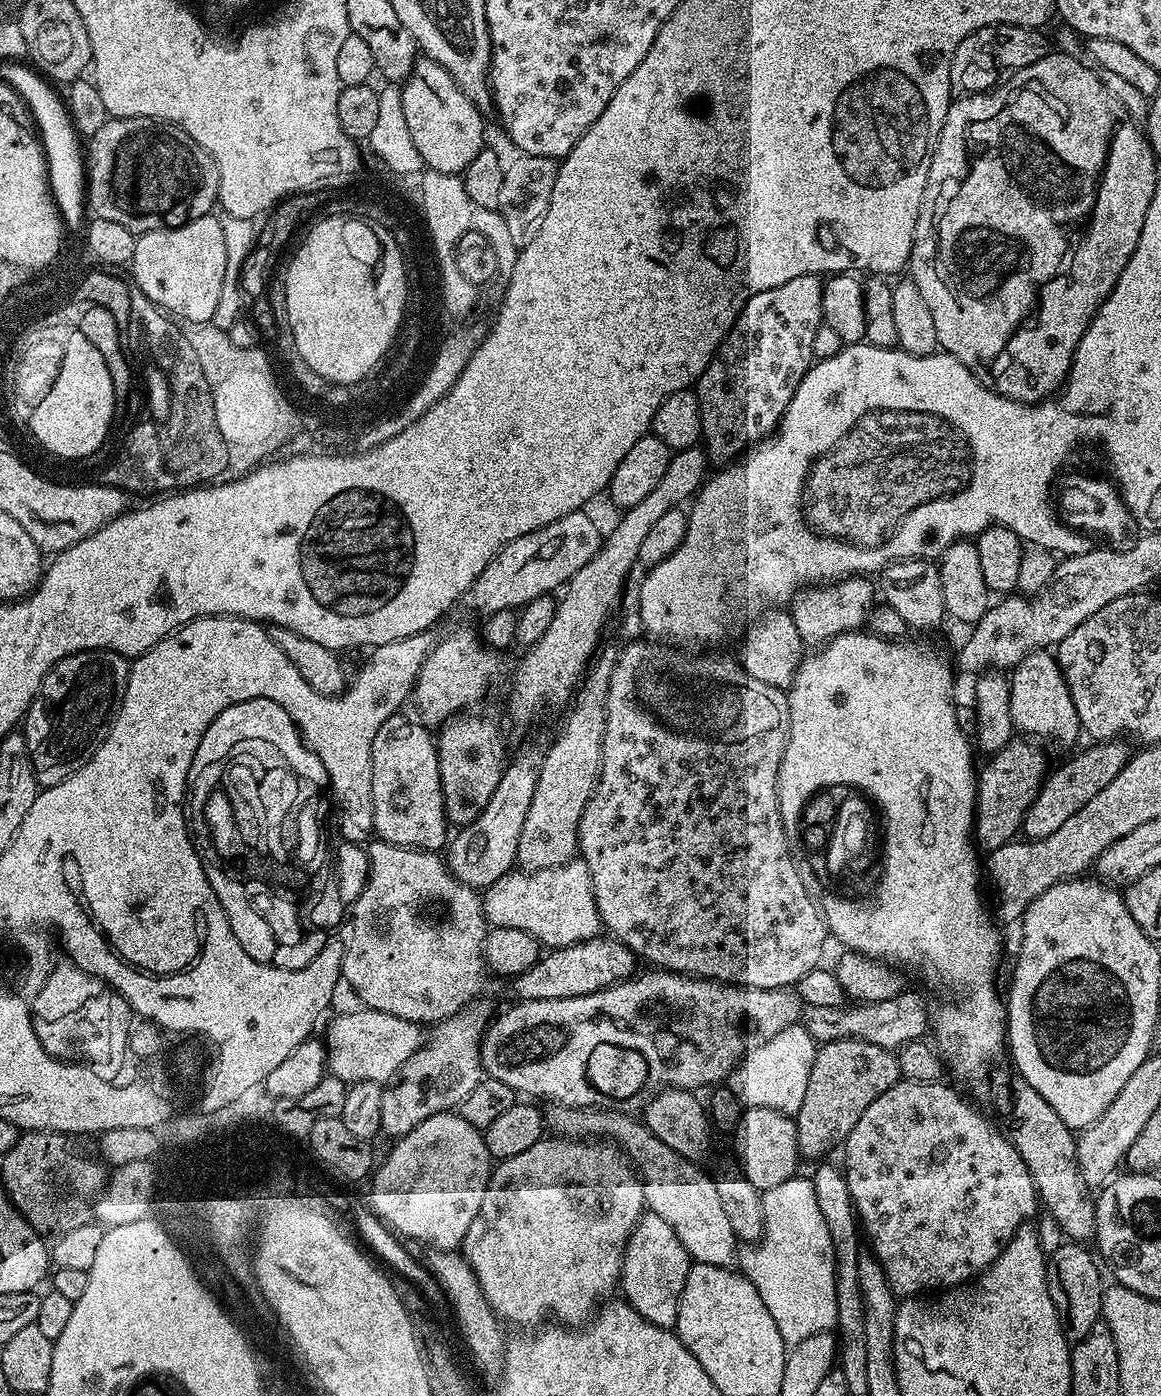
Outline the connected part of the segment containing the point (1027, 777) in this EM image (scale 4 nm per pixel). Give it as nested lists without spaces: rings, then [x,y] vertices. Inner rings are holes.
[[[1013,738],[1001,752],[989,759],[992,761],[985,768],[979,769],[974,840],[981,849],[991,850],[1009,843],[1015,837],[1012,835],[1023,825],[1026,810],[1034,802],[1040,792],[1040,785],[1046,779],[1044,756],[1035,746],[1031,739]]]

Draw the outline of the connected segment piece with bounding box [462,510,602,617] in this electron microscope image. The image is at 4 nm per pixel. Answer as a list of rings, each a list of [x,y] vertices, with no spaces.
[[[571,512],[550,522],[550,526],[542,526],[507,544],[469,586],[462,604],[485,617],[494,614],[494,610],[519,610],[534,598],[555,593],[556,587],[567,585],[568,579],[594,558],[602,543],[602,531],[586,513]]]

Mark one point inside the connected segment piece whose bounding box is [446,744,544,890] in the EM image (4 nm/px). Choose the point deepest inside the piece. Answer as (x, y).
(485, 850)

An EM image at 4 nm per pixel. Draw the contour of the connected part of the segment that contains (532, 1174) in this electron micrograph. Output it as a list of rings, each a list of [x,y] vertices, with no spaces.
[[[541,1138],[538,1142],[534,1142],[534,1146],[530,1146],[530,1150],[522,1150],[522,1154],[514,1154],[514,1158],[506,1158],[505,1160],[499,1161],[491,1169],[491,1176],[489,1178],[488,1185],[486,1186],[485,1194],[482,1199],[482,1206],[478,1209],[477,1217],[474,1218],[474,1222],[470,1223],[470,1228],[465,1234],[464,1241],[462,1243],[462,1255],[468,1261],[470,1267],[474,1274],[477,1276],[478,1284],[482,1288],[482,1294],[485,1295],[486,1301],[489,1303],[489,1306],[492,1307],[493,1312],[499,1317],[501,1321],[506,1322],[509,1320],[512,1324],[517,1324],[520,1328],[532,1328],[535,1329],[537,1326],[543,1325],[545,1322],[543,1320],[548,1320],[553,1316],[553,1321],[559,1322],[564,1326],[584,1326],[591,1321],[594,1313],[597,1311],[598,1306],[603,1305],[605,1301],[609,1299],[613,1295],[612,1287],[615,1289],[617,1287],[619,1278],[620,1278],[620,1267],[622,1266],[622,1262],[624,1261],[624,1251],[626,1250],[626,1242],[630,1238],[630,1234],[634,1230],[634,1226],[637,1222],[639,1222],[640,1217],[644,1215],[646,1211],[646,1201],[644,1198],[644,1186],[643,1183],[634,1171],[631,1163],[611,1143],[608,1142],[589,1142],[584,1138],[551,1138],[552,1140],[548,1140],[549,1138]]]

